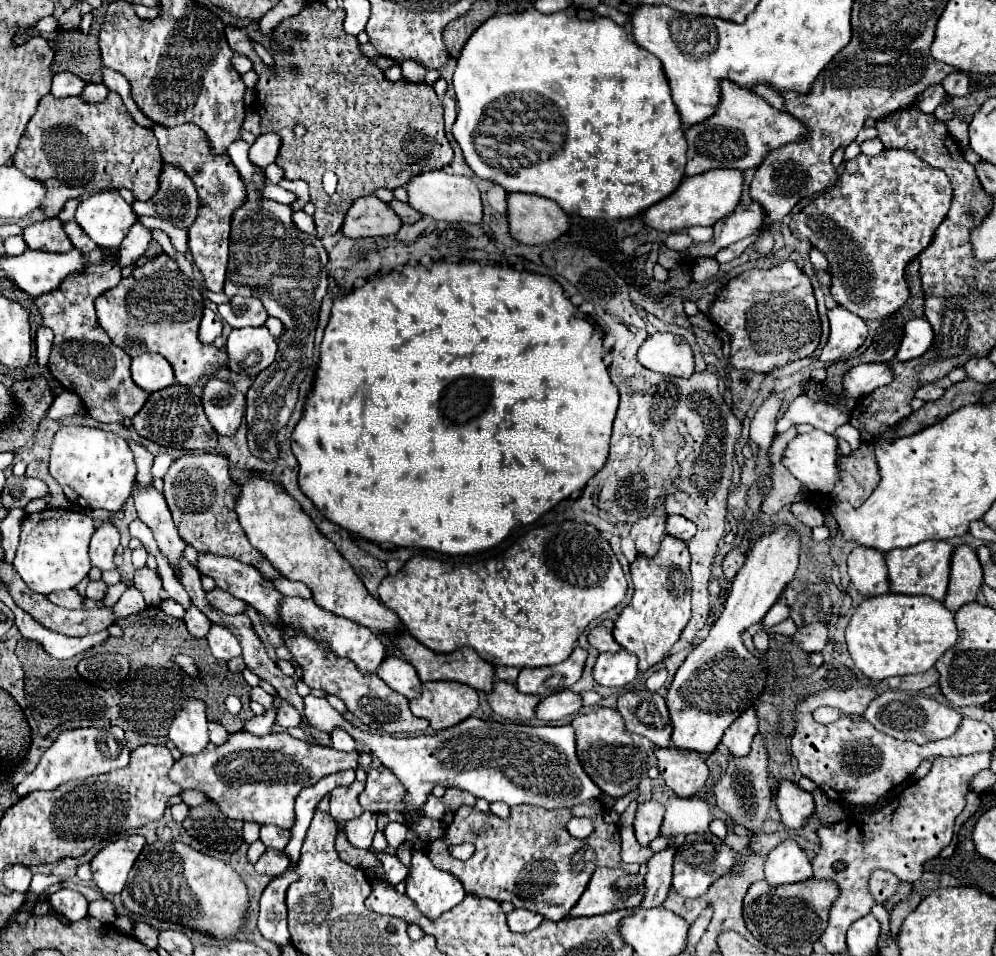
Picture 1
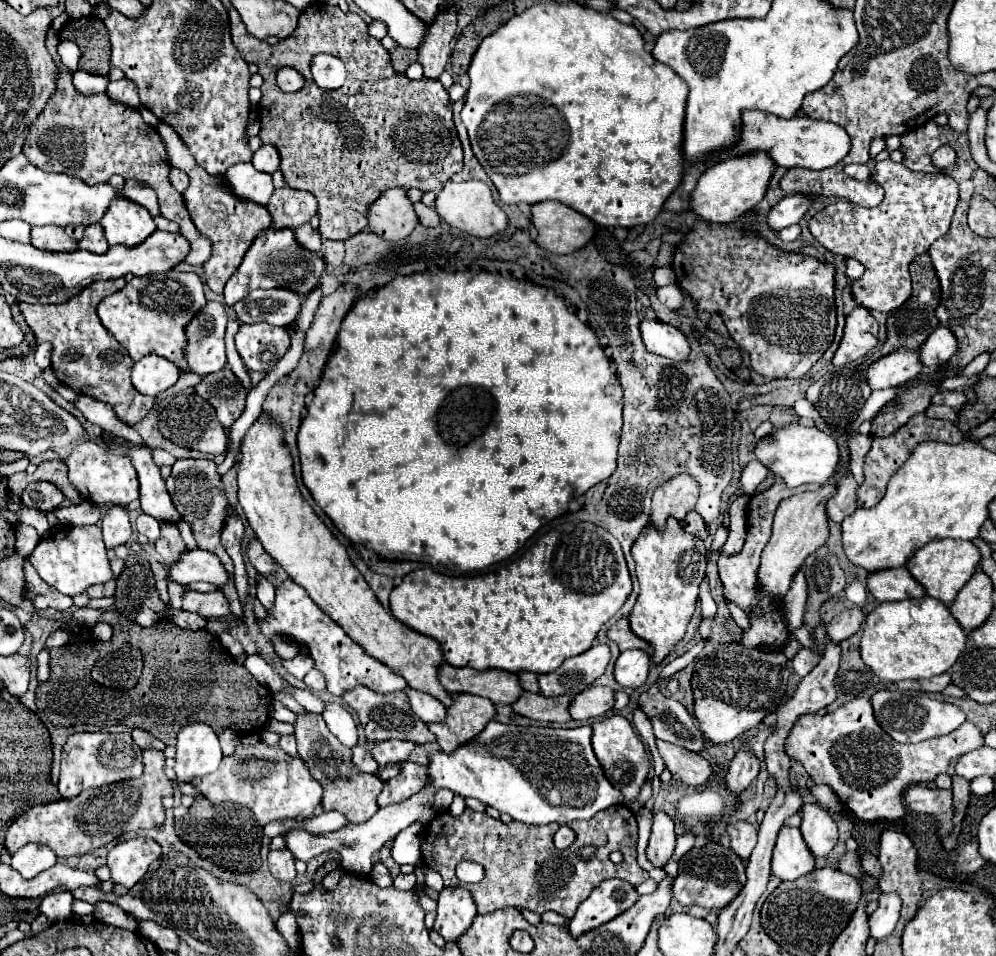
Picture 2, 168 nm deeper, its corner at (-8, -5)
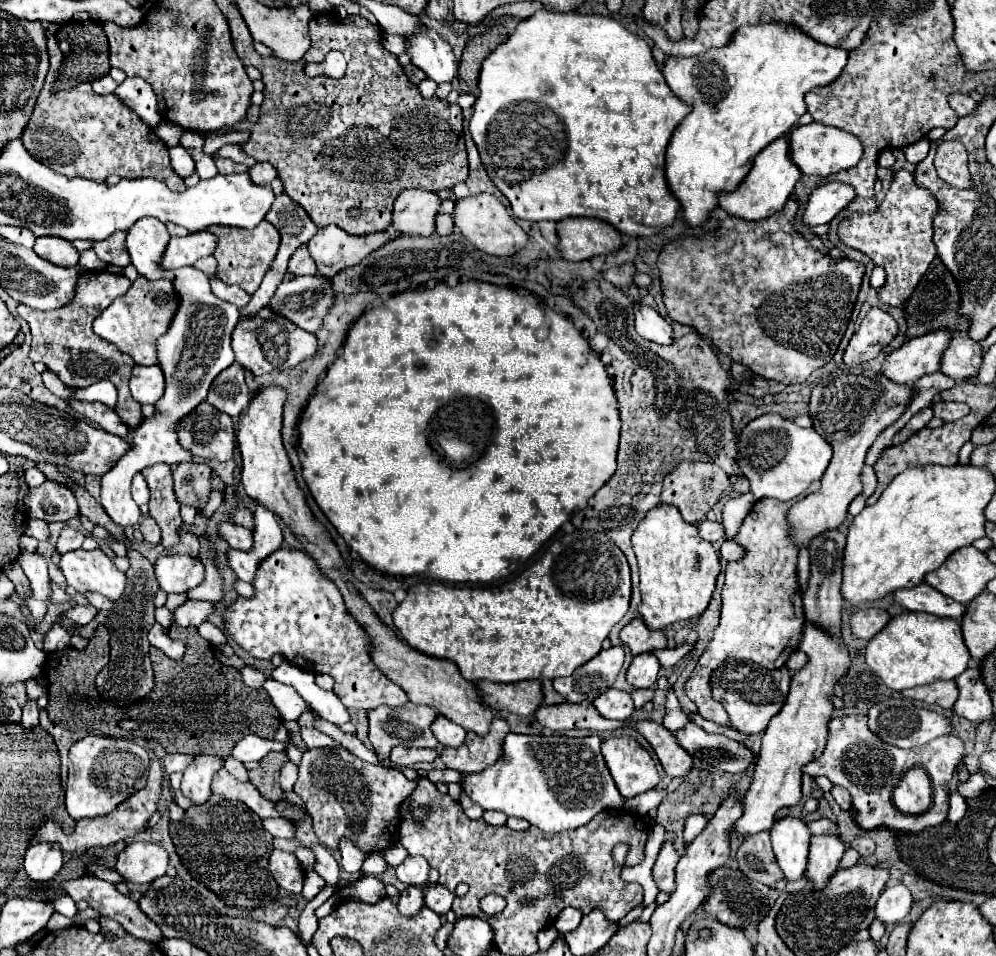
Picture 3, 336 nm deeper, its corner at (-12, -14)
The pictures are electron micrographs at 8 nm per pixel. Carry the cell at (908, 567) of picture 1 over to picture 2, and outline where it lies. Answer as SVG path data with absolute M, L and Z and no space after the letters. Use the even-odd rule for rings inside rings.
M940 539L930 541L922 549L916 551L914 559L906 565L908 571L914 575L916 581L920 581L930 597L936 597L944 603L952 603L958 595L958 591L966 585L966 581L974 575L974 571L980 565L980 551L972 541L956 541L956 539Z

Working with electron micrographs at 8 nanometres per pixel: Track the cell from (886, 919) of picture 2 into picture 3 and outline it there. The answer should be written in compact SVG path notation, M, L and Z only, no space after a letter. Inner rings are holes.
M904 884L884 888L876 902L876 910L874 910L876 920L880 920L886 926L898 924L910 912L910 906L912 906L912 896Z

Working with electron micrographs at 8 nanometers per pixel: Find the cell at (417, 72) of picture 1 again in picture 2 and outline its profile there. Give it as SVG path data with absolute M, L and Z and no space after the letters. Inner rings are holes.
M446 7L442 15L436 15L436 23L430 23L430 31L422 47L418 49L418 63L424 67L424 77L438 79L450 57L450 41L456 35L456 13Z

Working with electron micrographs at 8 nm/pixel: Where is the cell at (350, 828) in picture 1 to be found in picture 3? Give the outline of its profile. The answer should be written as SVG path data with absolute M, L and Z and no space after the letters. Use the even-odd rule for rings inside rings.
M280 818L280 820L264 820L262 824L264 824L264 828L274 838L284 838L284 840L296 838L296 826L290 820L286 820L286 818Z

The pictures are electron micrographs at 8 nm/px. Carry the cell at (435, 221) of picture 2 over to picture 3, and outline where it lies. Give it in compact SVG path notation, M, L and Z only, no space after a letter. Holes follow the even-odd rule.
M438 214L438 216L436 216L436 232L438 232L440 236L452 234L452 232L454 232L454 220L452 220L452 216L448 216L448 214Z

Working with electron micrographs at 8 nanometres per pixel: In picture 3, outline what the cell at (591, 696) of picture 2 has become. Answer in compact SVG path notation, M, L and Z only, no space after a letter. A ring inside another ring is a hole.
M608 690L602 692L596 700L594 700L594 708L598 710L600 716L608 718L608 720L628 720L634 712L634 704L628 692L622 690Z

